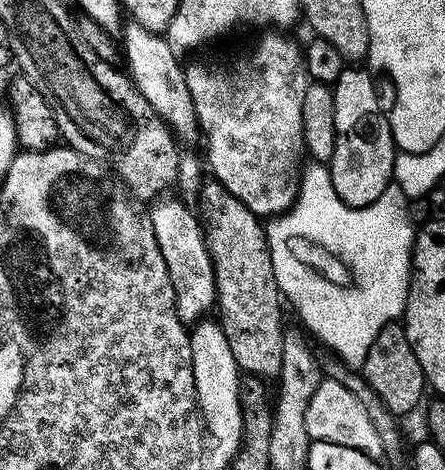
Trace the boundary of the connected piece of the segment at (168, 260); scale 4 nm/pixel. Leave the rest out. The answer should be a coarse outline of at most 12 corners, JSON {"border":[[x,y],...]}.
{"border":[[159,198],[149,219],[191,326],[216,303],[200,217]]}

